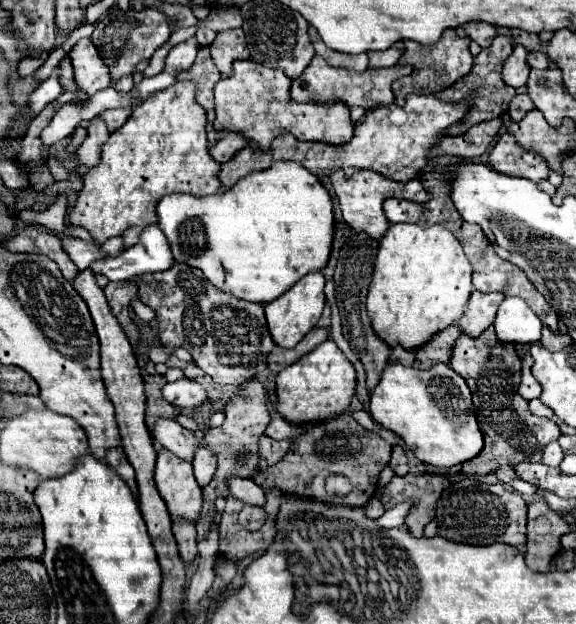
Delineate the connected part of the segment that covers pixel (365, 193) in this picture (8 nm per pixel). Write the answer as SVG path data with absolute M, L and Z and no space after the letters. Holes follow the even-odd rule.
M337 170L331 174L331 186L333 186L333 192L339 200L343 220L355 230L365 230L371 238L381 238L385 234L385 230L389 228L389 220L383 214L383 200L385 198L407 198L407 200L413 200L419 204L427 202L431 198L419 180L393 182L391 178L385 178L383 174L377 174L373 170L357 170L349 178L343 176L343 170ZM409 190L411 190L411 194L409 194Z

